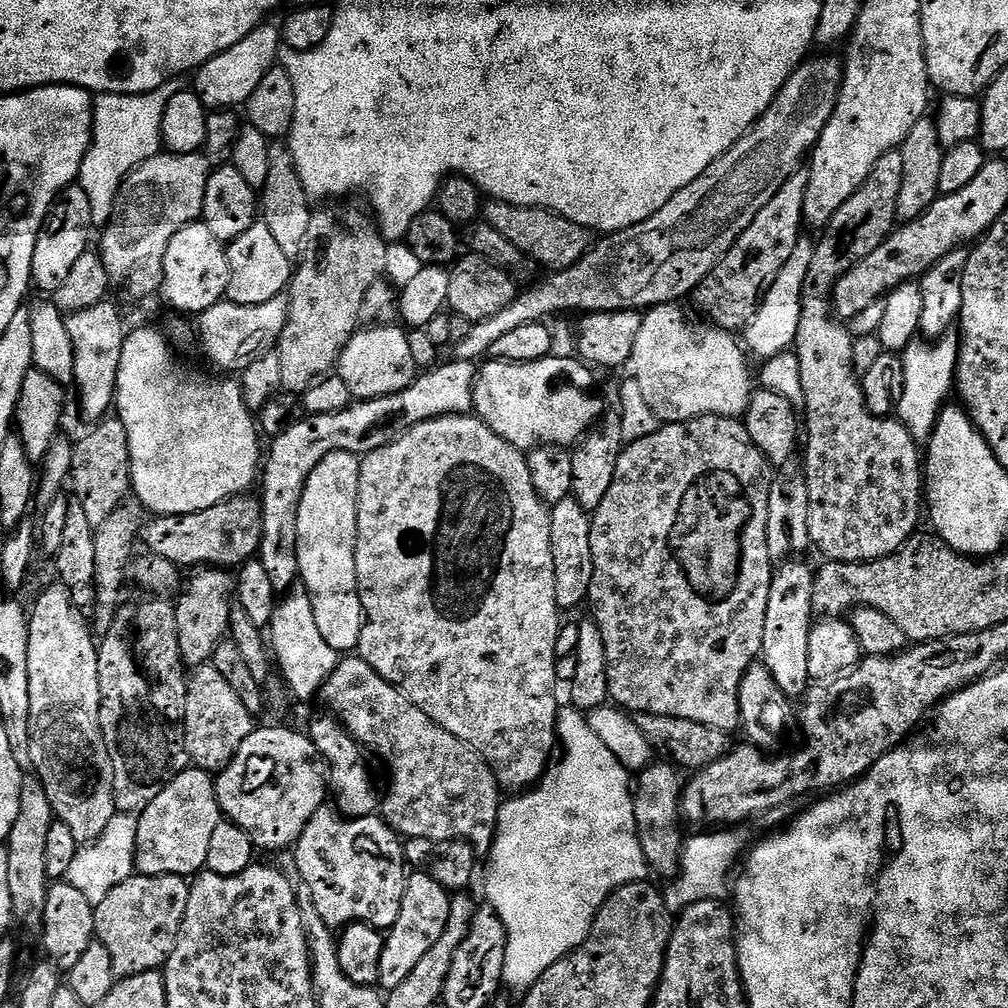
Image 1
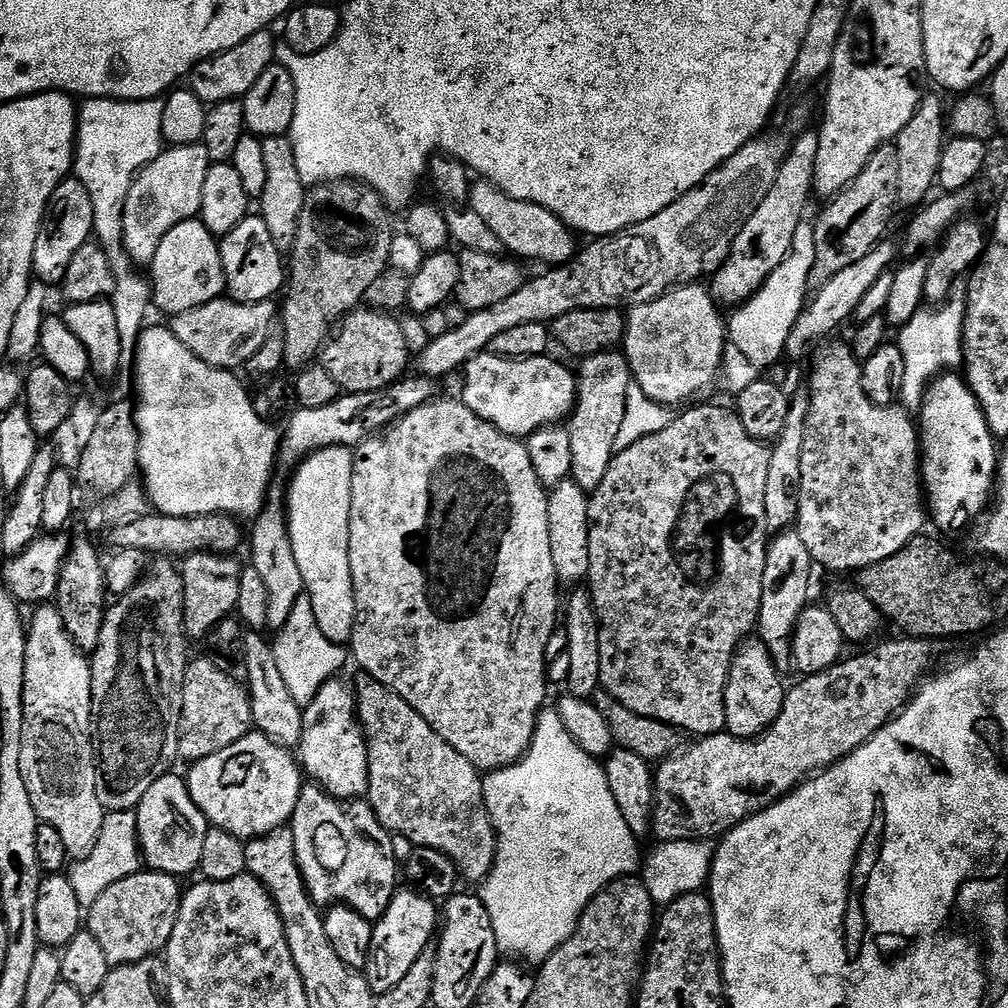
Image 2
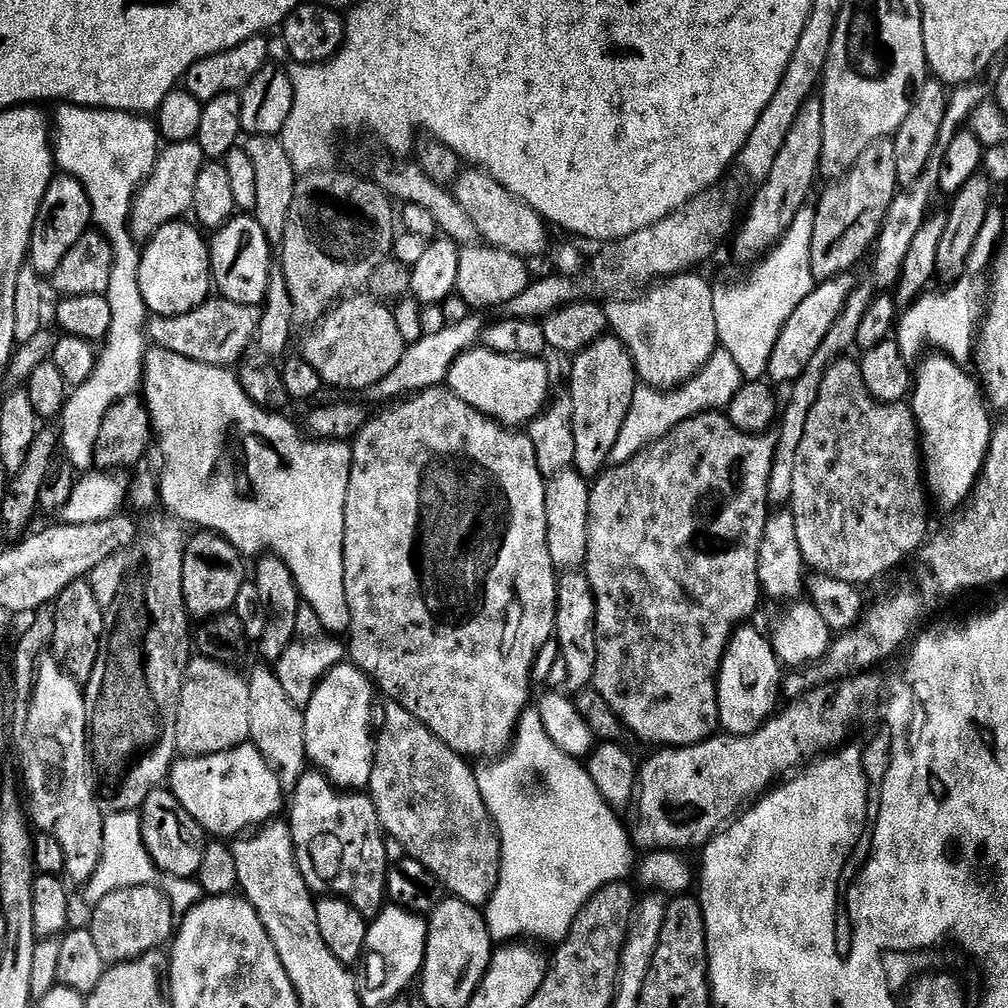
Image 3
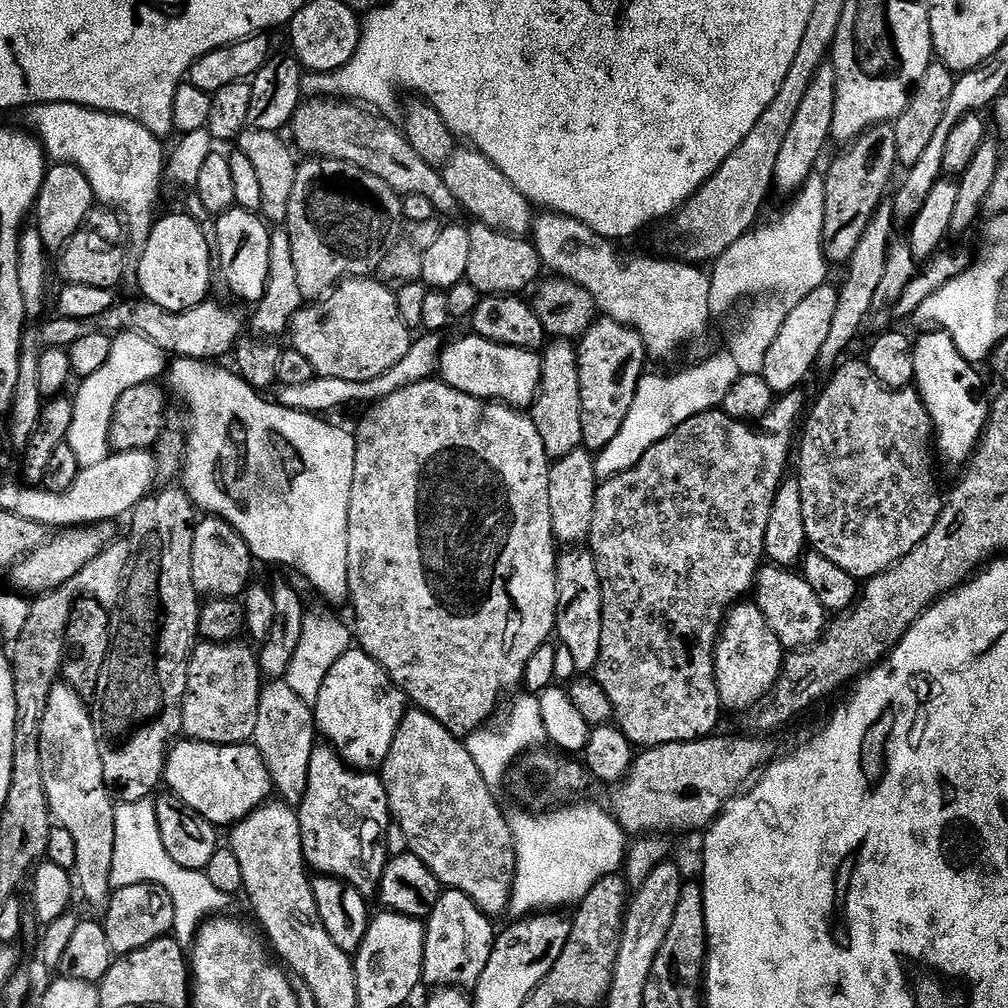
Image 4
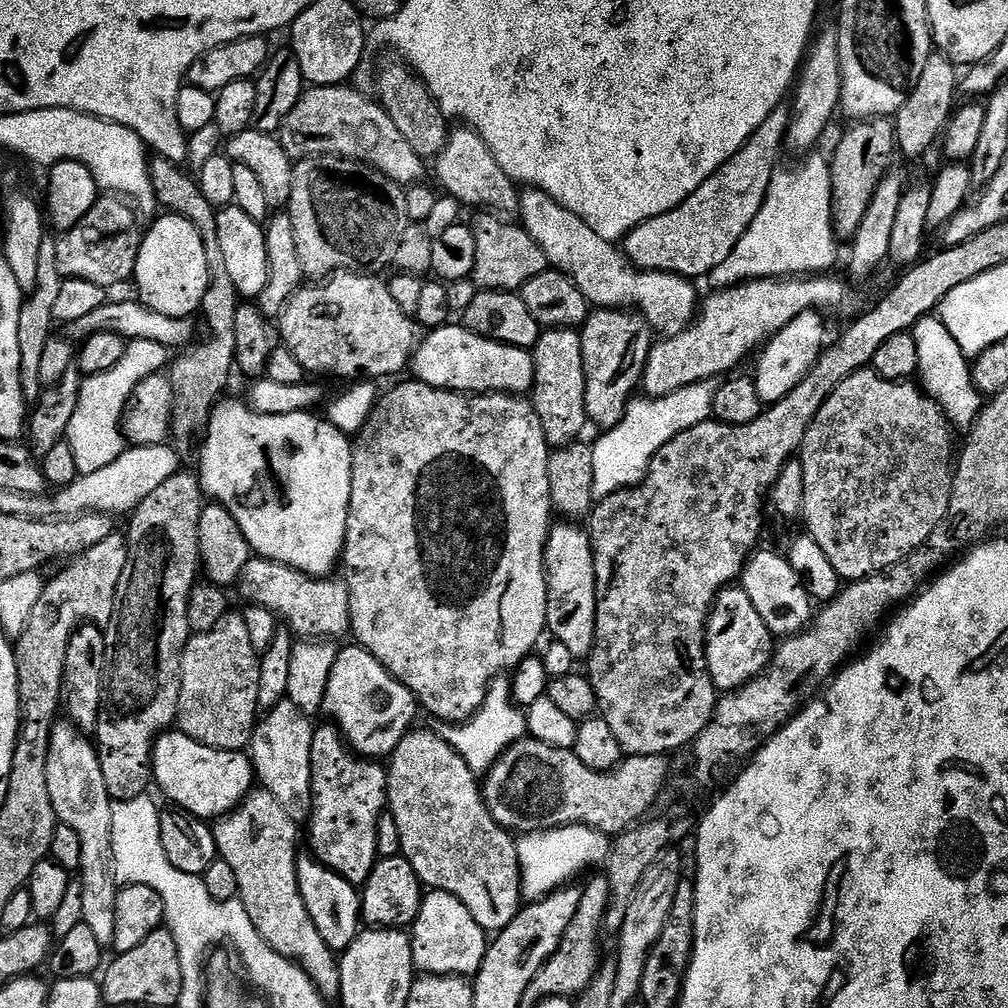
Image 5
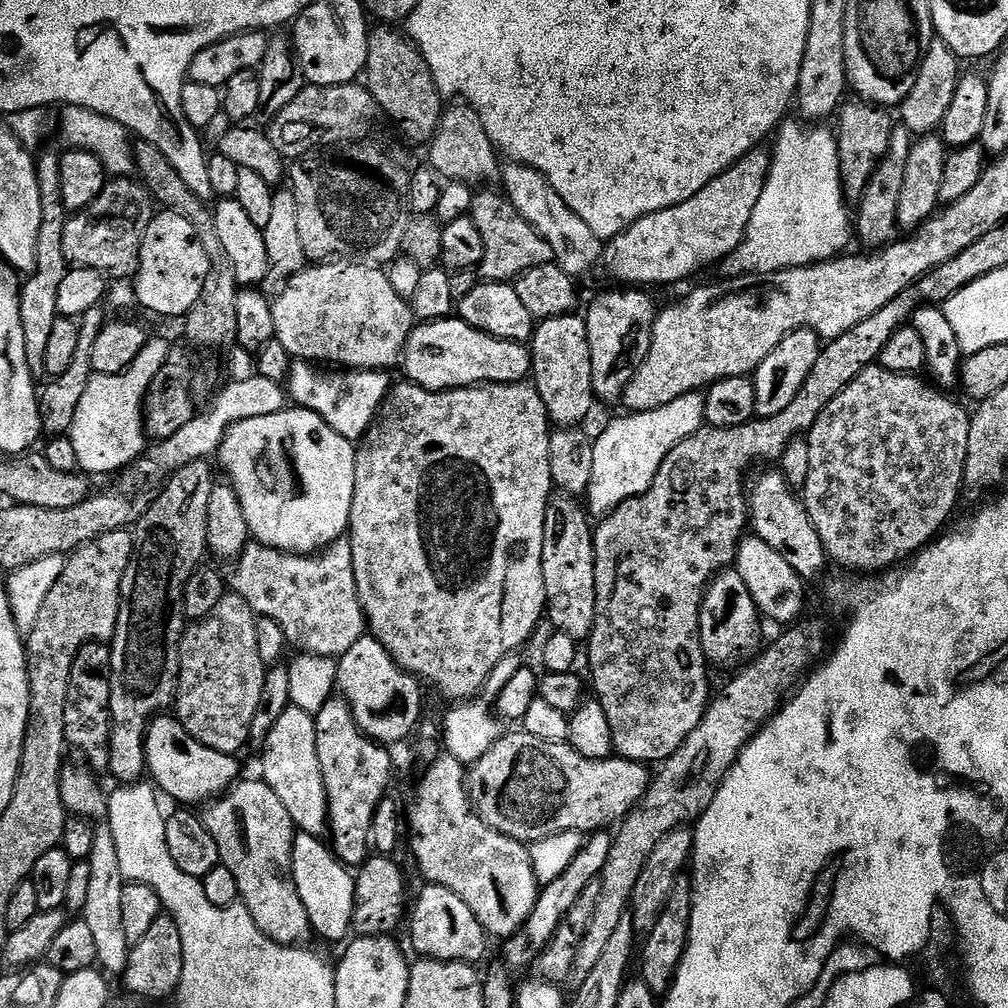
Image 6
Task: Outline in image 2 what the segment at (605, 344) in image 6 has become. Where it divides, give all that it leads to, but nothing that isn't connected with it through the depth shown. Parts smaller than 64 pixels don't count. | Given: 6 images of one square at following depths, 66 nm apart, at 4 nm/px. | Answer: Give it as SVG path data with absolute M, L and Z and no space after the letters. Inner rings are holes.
M620 350L599 352L585 356L579 361L580 377L576 380L576 409L572 412L570 434L570 462L572 481L583 492L589 494L602 486L608 467L616 455L615 442L618 430L622 429L623 414L626 413L626 390L634 383L632 368L628 357Z

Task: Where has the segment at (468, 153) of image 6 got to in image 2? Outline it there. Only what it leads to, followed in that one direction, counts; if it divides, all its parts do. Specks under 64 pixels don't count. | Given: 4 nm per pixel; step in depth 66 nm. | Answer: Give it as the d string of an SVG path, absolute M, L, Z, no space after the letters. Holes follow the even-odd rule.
M476 182L472 188L472 204L471 211L478 214L478 218L482 218L482 222L486 222L486 226L490 226L490 230L498 236L504 244L505 249L509 253L513 252L521 261L537 260L538 263L544 264L540 266L564 266L568 261L576 255L578 244L572 241L574 237L573 229L569 228L567 223L557 213L550 211L542 204L533 204L530 200L517 200L501 192L494 184L487 182Z

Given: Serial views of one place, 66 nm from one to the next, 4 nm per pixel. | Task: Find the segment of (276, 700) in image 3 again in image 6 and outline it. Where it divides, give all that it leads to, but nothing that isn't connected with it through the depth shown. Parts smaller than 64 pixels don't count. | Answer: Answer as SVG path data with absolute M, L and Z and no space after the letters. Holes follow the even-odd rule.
M289 706L282 718L274 722L274 730L264 739L264 757L260 760L262 779L282 798L293 824L301 832L323 837L328 831L328 795L322 782L322 770L318 766L318 734L316 717L306 710Z

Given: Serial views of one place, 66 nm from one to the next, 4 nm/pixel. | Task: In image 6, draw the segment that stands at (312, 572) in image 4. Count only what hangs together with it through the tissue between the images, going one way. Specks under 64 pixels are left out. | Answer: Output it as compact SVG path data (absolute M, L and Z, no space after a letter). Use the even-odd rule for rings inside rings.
M299 406L289 407L278 414L266 414L266 418L250 418L238 420L229 428L224 436L224 441L218 453L218 461L224 467L227 483L238 494L238 502L242 502L242 514L246 514L246 526L251 539L258 544L265 544L276 548L280 552L294 552L297 554L316 554L325 546L333 544L341 539L348 531L348 519L350 518L350 506L354 502L354 466L356 465L356 448L353 441L346 439L338 430L334 430L318 414L314 414L309 408Z

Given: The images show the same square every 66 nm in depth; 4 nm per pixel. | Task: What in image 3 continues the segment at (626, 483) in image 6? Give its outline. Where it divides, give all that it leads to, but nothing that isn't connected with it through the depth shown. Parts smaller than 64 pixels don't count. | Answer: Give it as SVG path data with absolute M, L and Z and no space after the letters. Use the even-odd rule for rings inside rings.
M717 347L715 354L700 368L700 372L692 376L685 384L674 389L659 389L645 384L637 385L630 413L627 414L622 430L619 431L618 439L611 450L610 462L613 465L625 464L641 449L660 440L674 426L680 425L682 421L686 421L698 413L727 409L733 394L743 383L741 370L734 362L734 358L730 357L729 351Z

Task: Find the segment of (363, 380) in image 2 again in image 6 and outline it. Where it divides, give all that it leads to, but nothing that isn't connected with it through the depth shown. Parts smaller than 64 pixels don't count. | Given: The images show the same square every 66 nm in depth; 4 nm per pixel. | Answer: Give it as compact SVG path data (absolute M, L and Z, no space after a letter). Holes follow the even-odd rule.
M332 258L305 266L289 276L288 283L275 293L272 300L276 340L300 362L319 362L324 366L365 372L392 370L395 364L397 367L401 363L404 347L414 327L411 303L390 286L390 278L383 267L367 262L351 264L350 261L348 258Z

